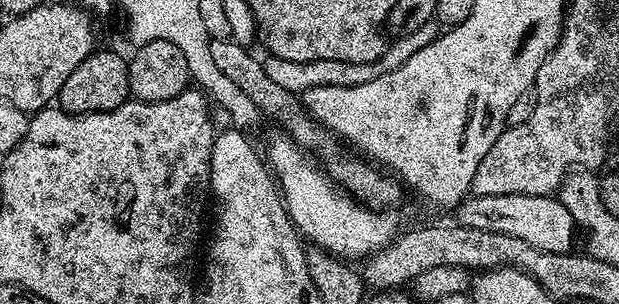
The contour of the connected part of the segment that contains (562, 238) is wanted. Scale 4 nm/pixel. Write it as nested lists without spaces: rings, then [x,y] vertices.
[[[476,195],[457,204],[457,226],[480,229],[484,233],[508,233],[508,237],[520,237],[520,241],[528,241],[532,249],[540,249],[544,253],[565,255],[574,243],[576,228],[572,221],[572,213],[564,209],[564,205],[554,195]]]

